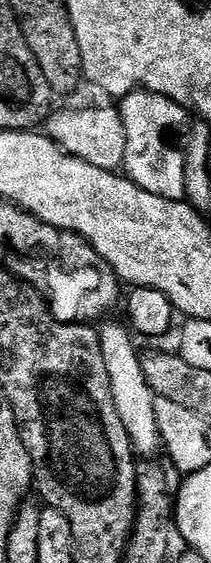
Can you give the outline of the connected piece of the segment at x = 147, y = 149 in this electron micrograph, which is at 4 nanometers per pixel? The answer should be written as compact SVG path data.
M141 89L124 96L118 110L122 125L126 125L126 157L123 170L127 178L158 197L183 200L184 155L180 149L175 146L172 148L164 140L164 134L186 118L184 108L166 97L155 95L153 91Z

